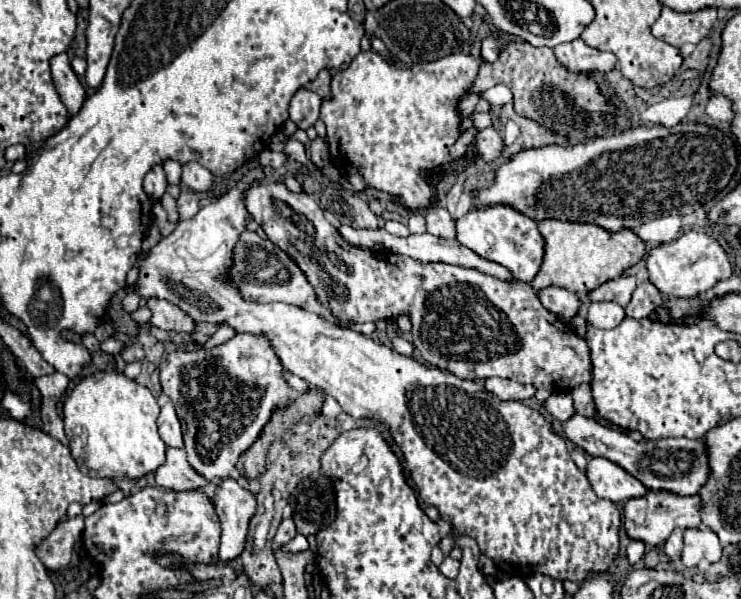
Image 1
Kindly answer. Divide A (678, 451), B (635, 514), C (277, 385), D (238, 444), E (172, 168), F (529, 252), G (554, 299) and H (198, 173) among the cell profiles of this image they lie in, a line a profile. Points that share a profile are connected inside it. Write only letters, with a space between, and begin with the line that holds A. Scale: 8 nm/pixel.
A
B
C D
E
F
G
H

